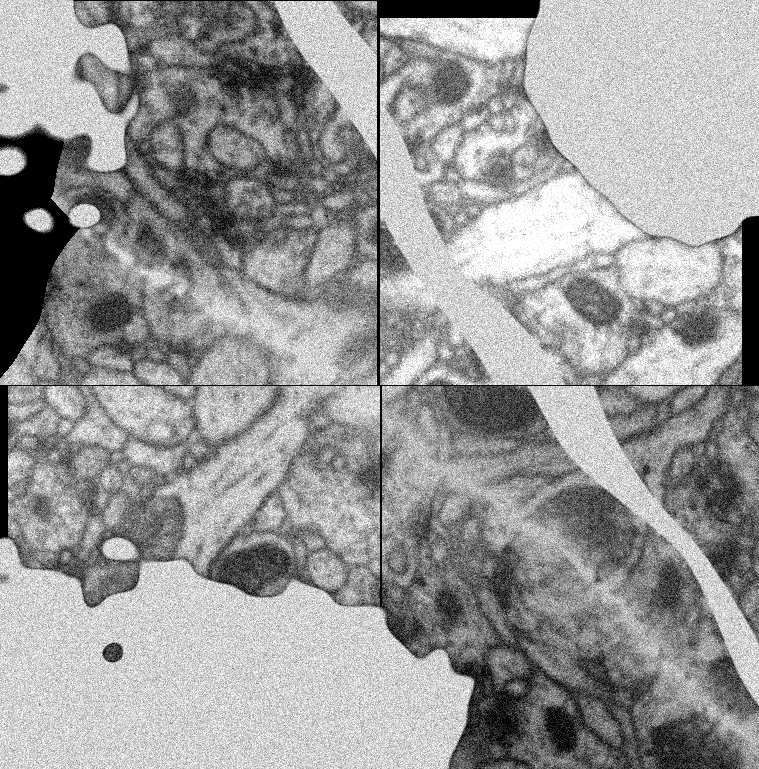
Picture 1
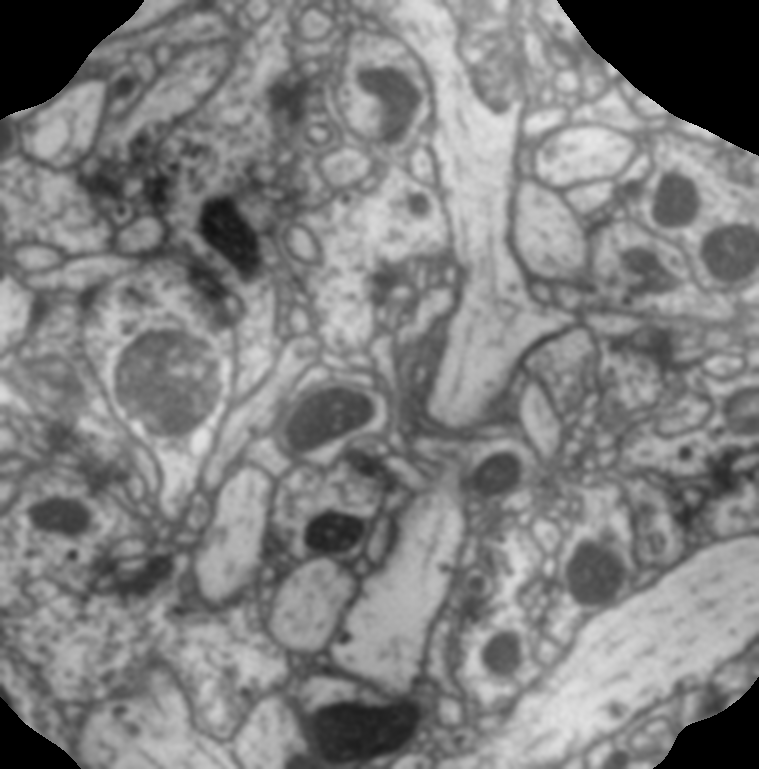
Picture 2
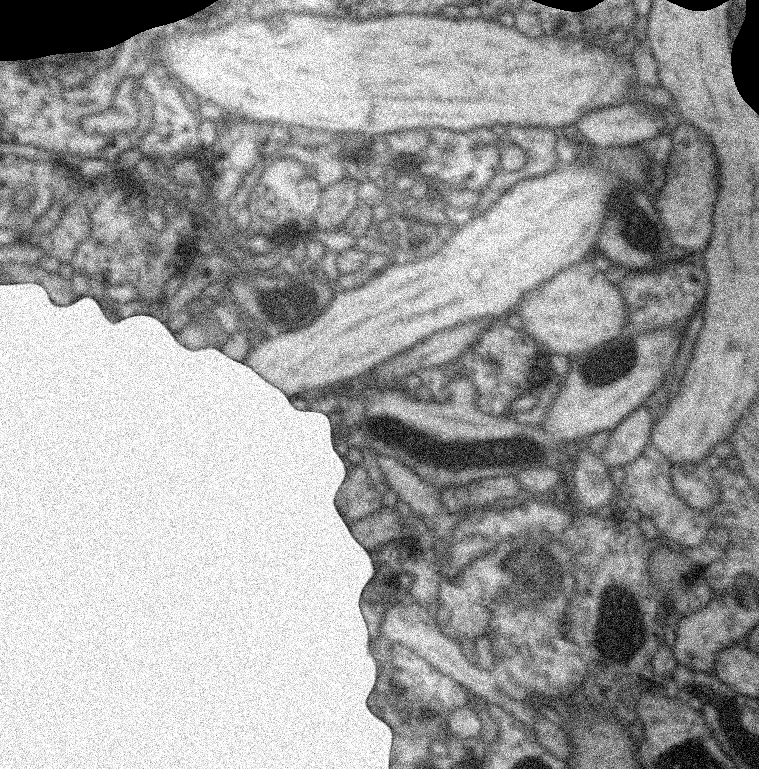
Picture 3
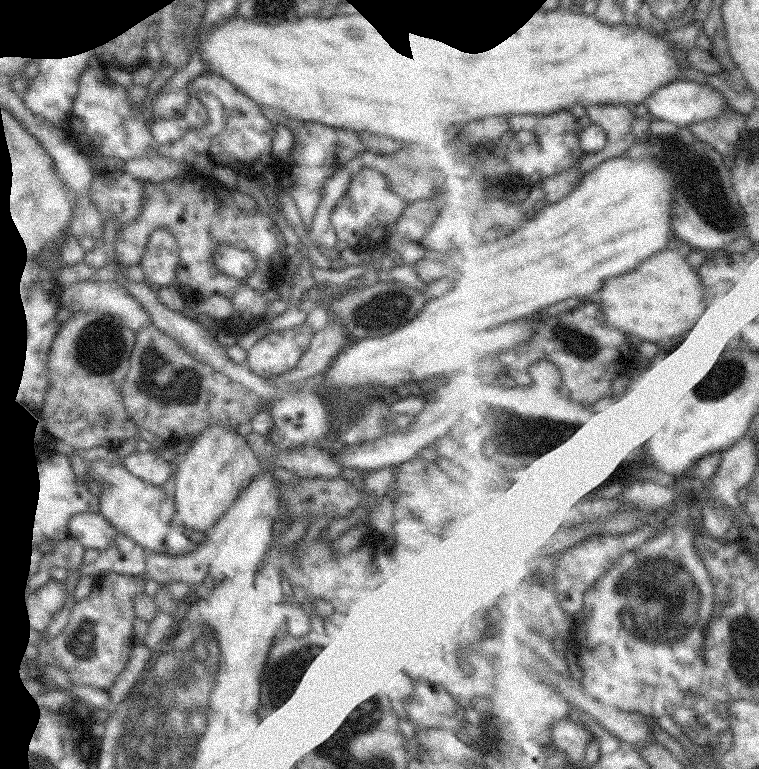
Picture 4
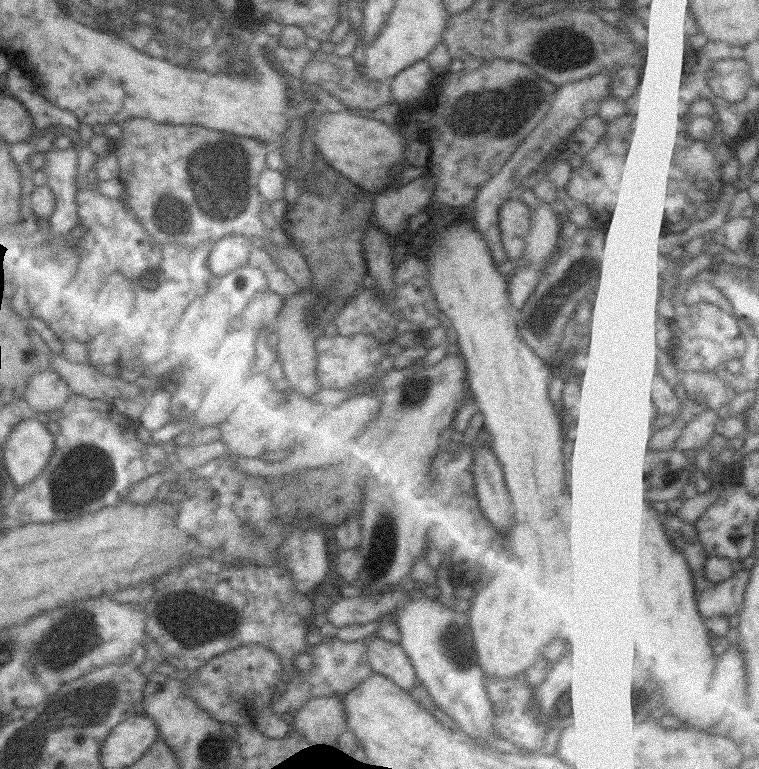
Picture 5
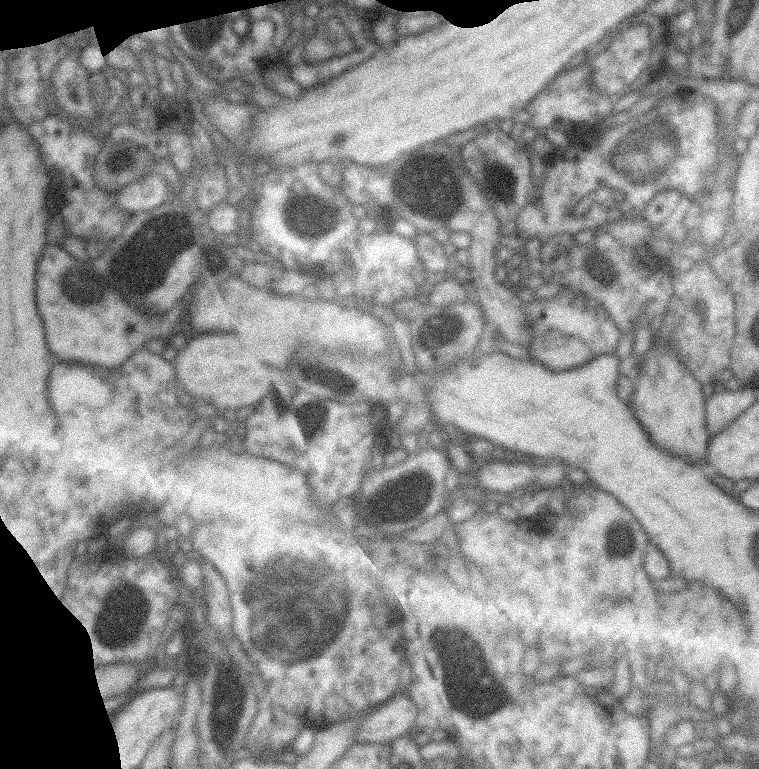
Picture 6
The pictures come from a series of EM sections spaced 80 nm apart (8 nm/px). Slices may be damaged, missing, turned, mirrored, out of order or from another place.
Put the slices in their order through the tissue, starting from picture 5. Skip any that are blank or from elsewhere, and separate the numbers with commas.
5, 3, 4, 1, 2, 6

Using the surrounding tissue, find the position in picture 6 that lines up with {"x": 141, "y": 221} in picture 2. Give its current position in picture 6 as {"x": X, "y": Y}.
{"x": 410, "y": 723}

